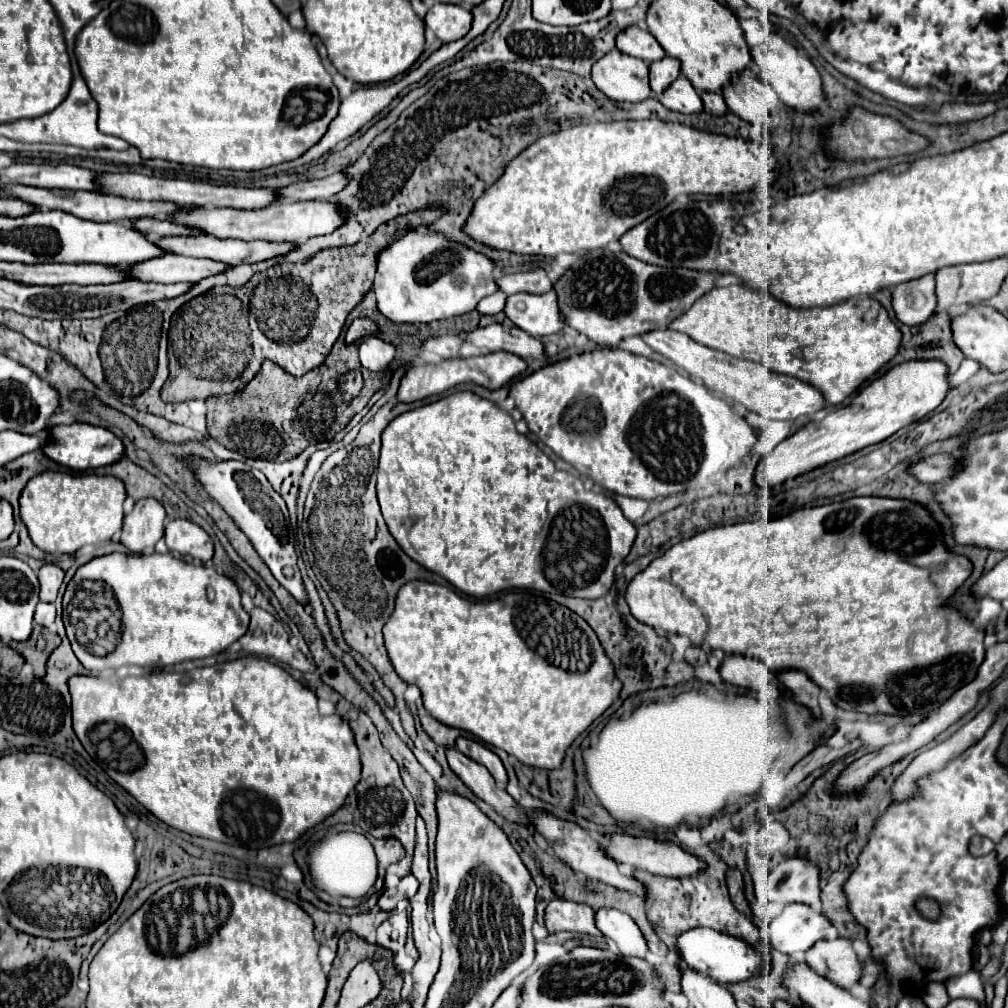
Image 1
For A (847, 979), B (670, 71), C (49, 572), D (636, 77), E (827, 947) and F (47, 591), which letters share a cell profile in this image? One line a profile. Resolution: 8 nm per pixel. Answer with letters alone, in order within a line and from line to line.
A E
B
C F
D

